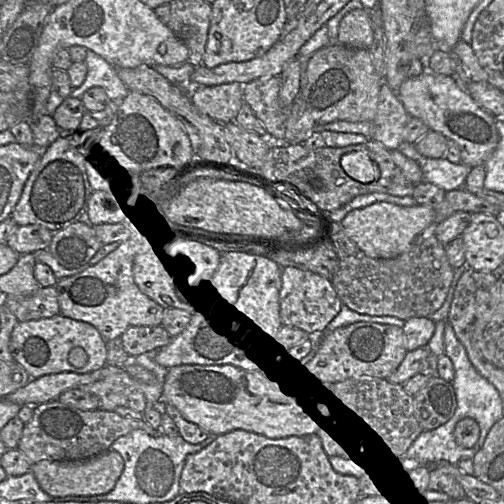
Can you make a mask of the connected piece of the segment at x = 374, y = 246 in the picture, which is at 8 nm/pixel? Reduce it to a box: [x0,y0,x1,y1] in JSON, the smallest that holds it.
[340,202,435,259]

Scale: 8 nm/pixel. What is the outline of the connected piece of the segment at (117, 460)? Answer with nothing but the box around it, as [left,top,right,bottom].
[30,450,124,497]

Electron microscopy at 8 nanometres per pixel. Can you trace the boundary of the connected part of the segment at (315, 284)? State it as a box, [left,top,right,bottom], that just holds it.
[279,267,342,336]

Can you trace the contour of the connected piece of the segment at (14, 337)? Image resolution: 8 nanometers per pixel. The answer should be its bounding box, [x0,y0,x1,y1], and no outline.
[9,314,107,379]

